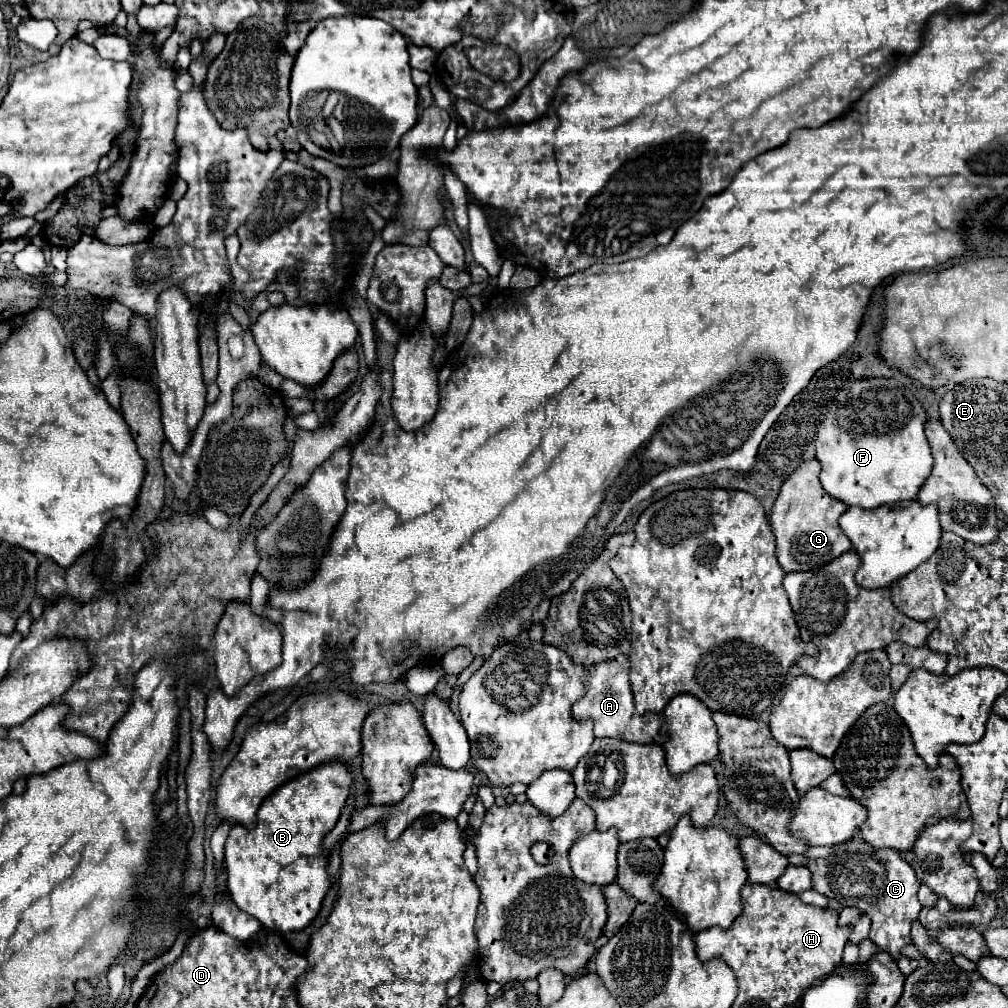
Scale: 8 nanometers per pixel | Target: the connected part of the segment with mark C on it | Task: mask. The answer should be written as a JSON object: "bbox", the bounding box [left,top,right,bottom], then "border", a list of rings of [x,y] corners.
{"bbox":[807,836,921,960],"border":[[[853,836],[851,840],[835,846],[835,852],[829,858],[809,860],[807,866],[813,874],[813,890],[825,896],[831,892],[829,896],[843,906],[847,906],[847,900],[855,900],[853,904],[871,920],[869,940],[893,956],[893,960],[899,960],[901,948],[911,944],[911,922],[917,920],[921,912],[921,904],[917,900],[919,880],[901,854],[897,850],[875,850],[863,838]]]}

